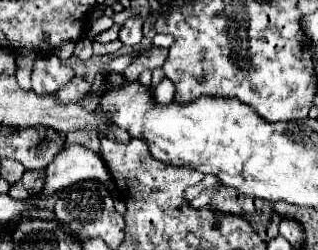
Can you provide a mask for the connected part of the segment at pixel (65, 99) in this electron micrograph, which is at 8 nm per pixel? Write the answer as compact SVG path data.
M74 76L62 90L58 90L58 94L52 94L54 96L54 100L56 102L60 102L60 104L70 104L70 102L79 102L86 108L86 110L95 109L95 106L98 101L98 95L94 101L85 100L86 94L90 92L90 86L80 78L80 76Z

